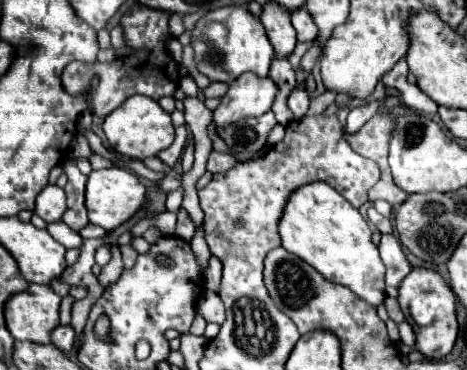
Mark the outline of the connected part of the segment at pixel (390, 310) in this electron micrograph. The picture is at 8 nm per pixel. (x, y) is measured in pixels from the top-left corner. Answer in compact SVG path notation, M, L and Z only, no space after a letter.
M387 297L384 301L384 305L391 320L397 324L405 321L405 316L401 311L397 298Z

